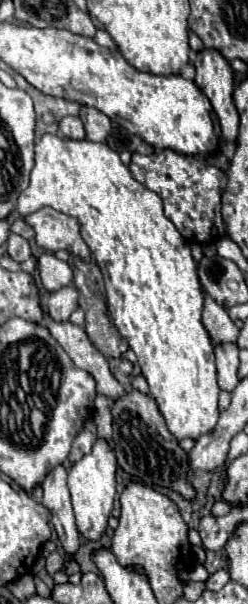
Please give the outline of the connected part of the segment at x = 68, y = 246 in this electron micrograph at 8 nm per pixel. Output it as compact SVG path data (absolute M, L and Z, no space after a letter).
M43 207L27 215L25 223L29 223L35 229L35 241L41 249L53 253L65 249L71 255L79 255L85 261L91 259L91 251L87 243L81 239L79 223L73 217L59 213L51 207Z

